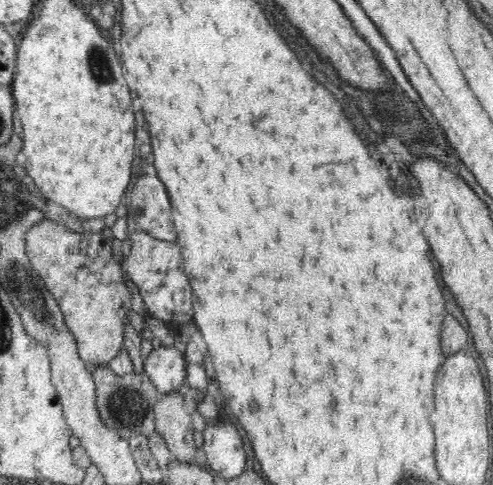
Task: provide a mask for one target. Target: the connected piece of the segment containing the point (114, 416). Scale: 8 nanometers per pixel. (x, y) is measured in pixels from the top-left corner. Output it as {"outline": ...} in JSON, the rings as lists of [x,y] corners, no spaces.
{"outline":[[[107,364],[99,365],[91,375],[95,381],[95,399],[99,401],[97,409],[101,421],[126,439],[137,434],[148,438],[156,431],[153,406],[160,397],[149,376],[145,372],[131,372],[119,376]]]}

